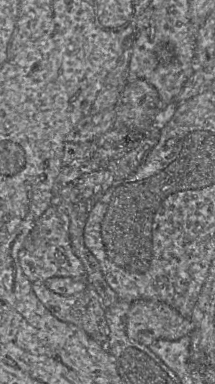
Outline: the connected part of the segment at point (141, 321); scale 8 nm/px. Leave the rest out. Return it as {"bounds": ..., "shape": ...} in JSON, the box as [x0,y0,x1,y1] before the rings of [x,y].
{"bounds":[126,300,194,347],"shape":[[[137,300],[131,303],[127,314],[126,333],[128,338],[148,347],[160,339],[178,340],[189,335],[193,329],[194,324],[190,319],[184,318],[166,303],[156,300]]]}

